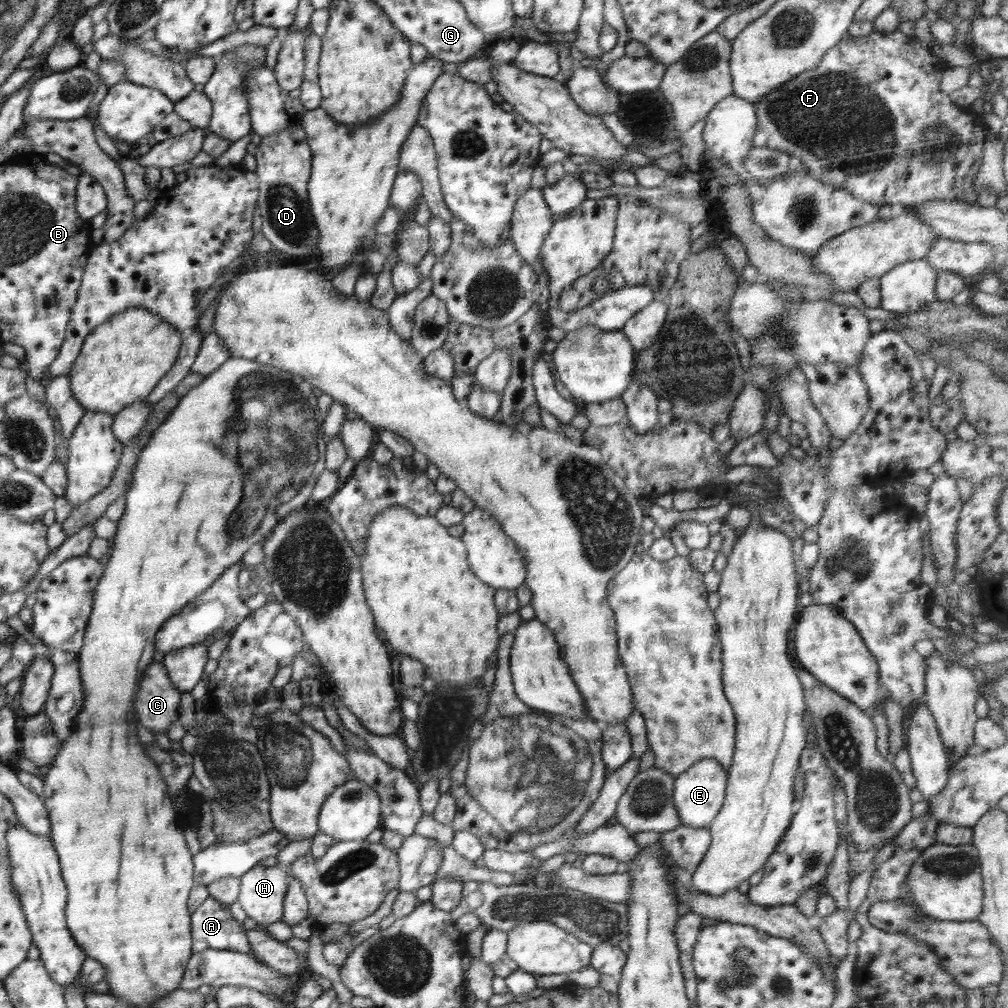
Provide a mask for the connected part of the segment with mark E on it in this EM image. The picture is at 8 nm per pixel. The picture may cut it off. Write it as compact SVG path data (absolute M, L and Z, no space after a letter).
M700 759L680 773L674 781L674 805L680 815L680 824L687 827L706 827L722 808L726 796L728 773L716 759Z

